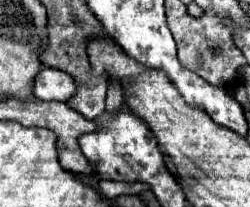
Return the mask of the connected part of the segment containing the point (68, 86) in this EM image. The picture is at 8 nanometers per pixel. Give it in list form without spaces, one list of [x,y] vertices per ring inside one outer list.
[[[42,68],[34,80],[32,94],[38,100],[60,100],[66,102],[74,94],[74,80],[66,72]]]

